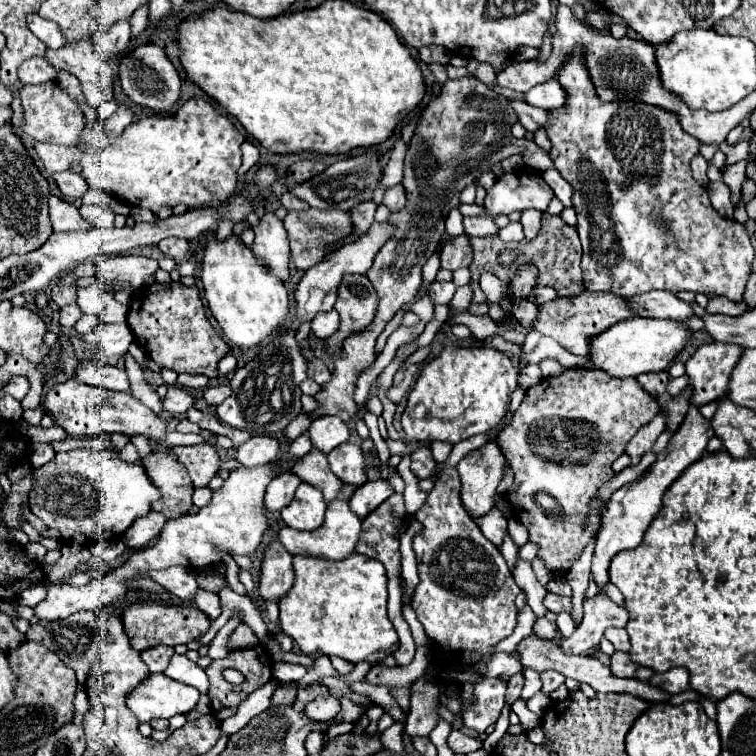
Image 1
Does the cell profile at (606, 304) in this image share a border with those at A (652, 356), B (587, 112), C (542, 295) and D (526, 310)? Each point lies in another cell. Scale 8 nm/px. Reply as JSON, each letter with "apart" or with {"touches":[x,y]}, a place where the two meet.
{"A":{"touches":[607,329]},"B":{"touches":[607,292]},"C":{"touches":[548,301]},"D":{"touches":[536,318]}}

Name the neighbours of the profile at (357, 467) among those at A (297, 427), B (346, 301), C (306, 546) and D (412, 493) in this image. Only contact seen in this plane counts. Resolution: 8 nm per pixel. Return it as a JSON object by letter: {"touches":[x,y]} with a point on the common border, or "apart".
{"A":"apart","B":"apart","C":{"touches":[350,485]},"D":"apart"}

